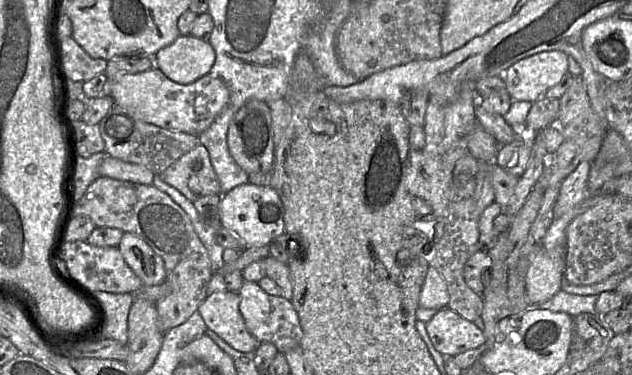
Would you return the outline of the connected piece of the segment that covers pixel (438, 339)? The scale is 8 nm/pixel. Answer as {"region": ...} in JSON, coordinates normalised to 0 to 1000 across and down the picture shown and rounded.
{"region":[[[709,819],[693,827],[674,859],[674,877],[685,923],[704,955],[769,917],[763,877]]]}

